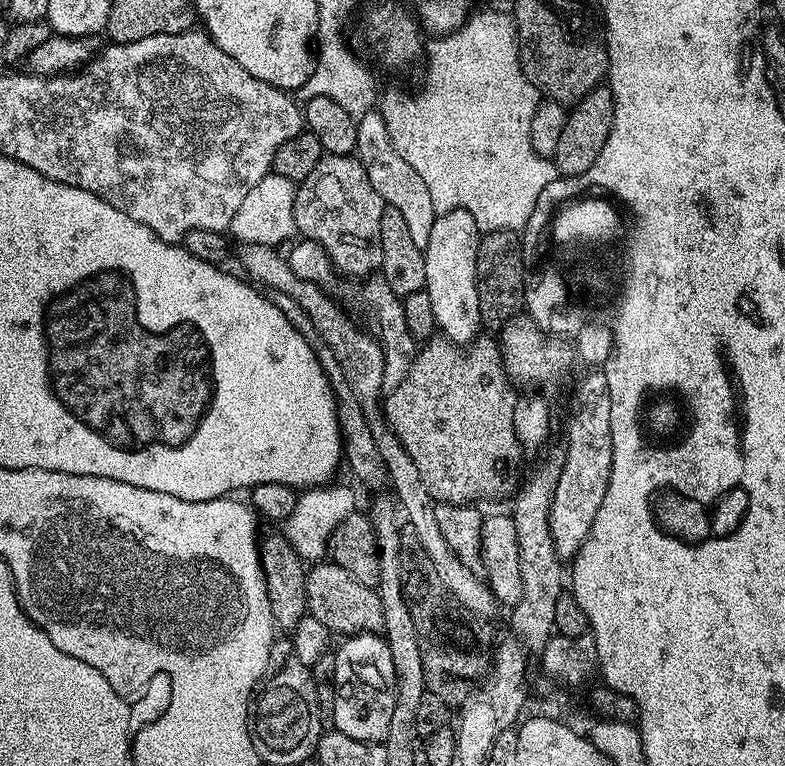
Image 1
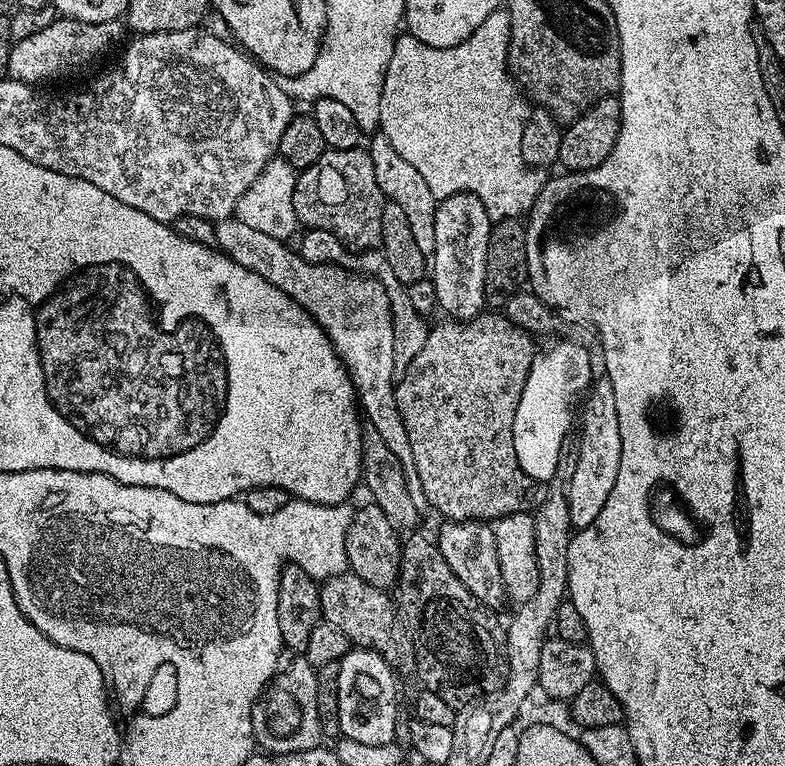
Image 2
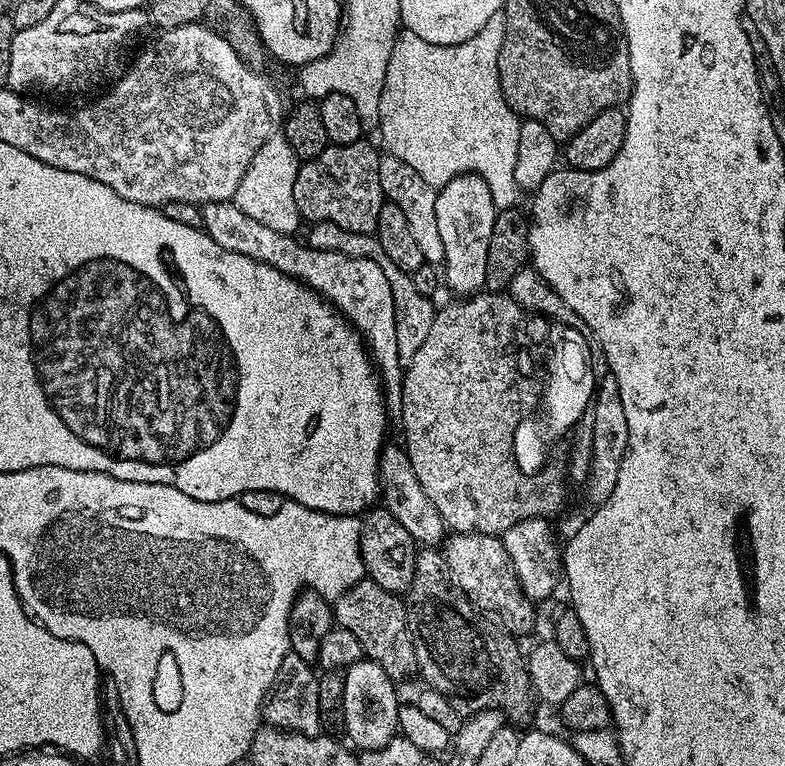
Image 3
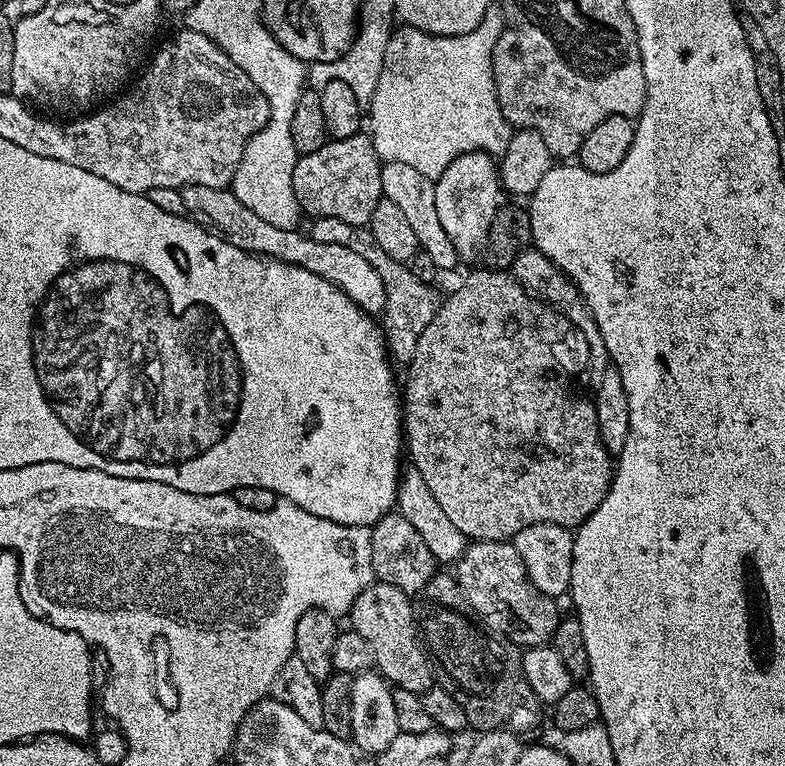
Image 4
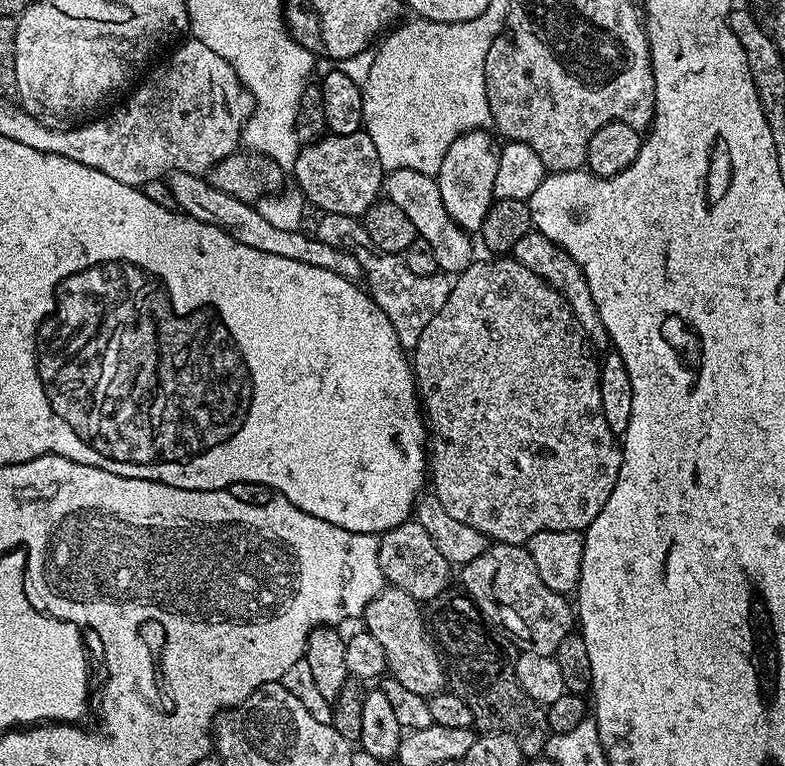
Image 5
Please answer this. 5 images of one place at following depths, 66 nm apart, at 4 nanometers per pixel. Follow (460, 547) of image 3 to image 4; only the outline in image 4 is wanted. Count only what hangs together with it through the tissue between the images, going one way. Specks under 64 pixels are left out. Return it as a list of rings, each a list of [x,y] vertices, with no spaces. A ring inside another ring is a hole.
[[[502,540],[469,543],[454,565],[454,575],[468,605],[493,632],[499,632],[521,649],[536,648],[551,641],[562,613],[556,609],[557,601],[553,597],[542,594],[542,590],[534,586],[515,543]]]

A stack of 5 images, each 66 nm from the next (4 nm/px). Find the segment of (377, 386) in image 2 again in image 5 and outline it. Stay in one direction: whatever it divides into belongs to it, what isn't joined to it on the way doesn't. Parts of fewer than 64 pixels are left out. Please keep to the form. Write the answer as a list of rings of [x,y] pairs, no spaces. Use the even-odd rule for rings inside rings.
[[[180,171],[171,173],[166,180],[173,198],[175,207],[184,215],[194,218],[207,225],[218,226],[230,234],[235,241],[244,246],[252,246],[263,253],[279,254],[284,258],[293,258],[307,265],[319,266],[326,270],[333,270],[340,277],[359,279],[362,274],[360,263],[353,255],[337,247],[329,246],[315,236],[305,231],[288,231],[275,229],[249,201],[228,195],[214,187],[211,181],[197,173]]]

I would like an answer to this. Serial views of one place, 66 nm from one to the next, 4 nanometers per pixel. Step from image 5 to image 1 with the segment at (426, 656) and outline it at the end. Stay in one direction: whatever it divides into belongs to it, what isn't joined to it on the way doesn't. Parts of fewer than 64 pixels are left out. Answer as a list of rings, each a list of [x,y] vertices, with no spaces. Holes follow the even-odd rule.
[[[316,562],[307,569],[304,581],[306,582],[307,615],[318,618],[322,626],[326,626],[333,633],[347,638],[362,632],[379,633],[384,627],[382,602],[376,588],[366,586],[354,578],[342,566],[331,562]]]

